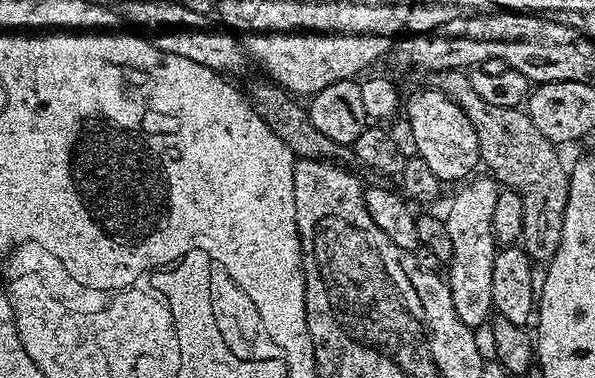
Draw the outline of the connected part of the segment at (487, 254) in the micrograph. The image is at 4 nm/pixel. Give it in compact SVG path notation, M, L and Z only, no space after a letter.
M484 175L478 180L470 179L462 183L458 187L462 188L454 194L453 201L449 204L449 213L444 213L443 216L447 234L451 234L453 251L447 265L451 302L455 302L455 314L459 320L474 330L480 329L480 324L488 325L495 312L491 294L491 270L499 251L499 243L493 236L492 228L499 184L492 175Z

